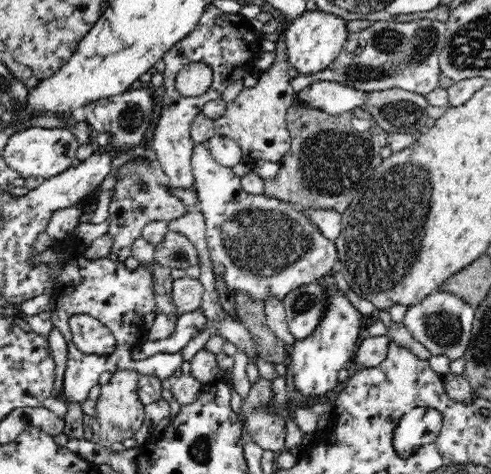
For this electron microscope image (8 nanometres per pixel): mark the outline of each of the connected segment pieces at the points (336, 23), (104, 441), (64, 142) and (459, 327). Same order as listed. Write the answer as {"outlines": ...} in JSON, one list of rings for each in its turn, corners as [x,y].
{"outlines":[[[[318,8],[306,10],[299,17],[296,17],[287,28],[285,53],[289,64],[302,74],[308,75],[309,72],[318,72],[326,69],[330,63],[338,58],[346,46],[346,40],[350,33],[345,18],[337,14],[330,14]]],[[[134,370],[116,371],[111,374],[108,383],[101,386],[100,395],[96,401],[99,422],[100,446],[110,450],[114,442],[122,442],[126,438],[135,437],[144,427],[144,404],[137,393],[138,381],[142,374]]],[[[25,128],[10,136],[8,144],[2,151],[4,161],[10,168],[17,170],[25,179],[33,176],[40,181],[68,170],[72,161],[77,158],[80,143],[73,136],[70,128]]],[[[436,290],[427,297],[424,297],[416,306],[407,308],[403,324],[406,325],[406,328],[418,342],[421,342],[428,348],[433,356],[442,354],[443,356],[448,357],[452,362],[455,359],[464,356],[464,350],[466,350],[466,346],[468,346],[470,342],[470,332],[472,330],[474,316],[475,306],[468,304],[464,299],[455,294]]]]}

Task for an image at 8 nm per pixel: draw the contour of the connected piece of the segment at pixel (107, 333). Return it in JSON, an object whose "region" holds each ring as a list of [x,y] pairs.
{"region":[[[90,314],[70,316],[68,325],[72,341],[82,353],[109,355],[117,349],[117,340],[112,331]]]}

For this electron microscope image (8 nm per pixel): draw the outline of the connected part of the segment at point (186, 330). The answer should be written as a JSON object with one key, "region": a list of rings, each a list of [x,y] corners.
{"region":[[[200,309],[182,313],[174,324],[174,330],[168,338],[155,341],[146,341],[130,350],[130,357],[134,361],[145,360],[158,353],[174,354],[182,350],[194,336],[206,333],[206,317]]]}

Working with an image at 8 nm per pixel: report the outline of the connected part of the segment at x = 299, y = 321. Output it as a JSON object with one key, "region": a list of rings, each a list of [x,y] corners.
{"region":[[[316,281],[298,286],[281,300],[292,336],[297,341],[310,336],[318,326],[326,304],[322,285]]]}

